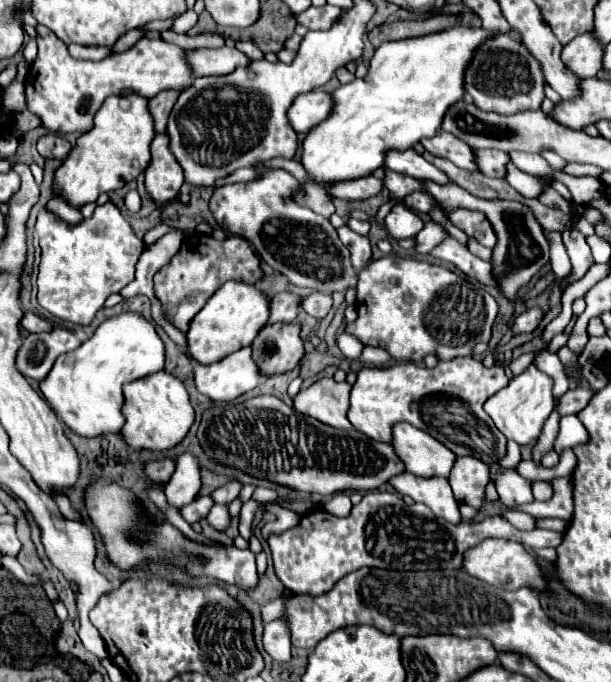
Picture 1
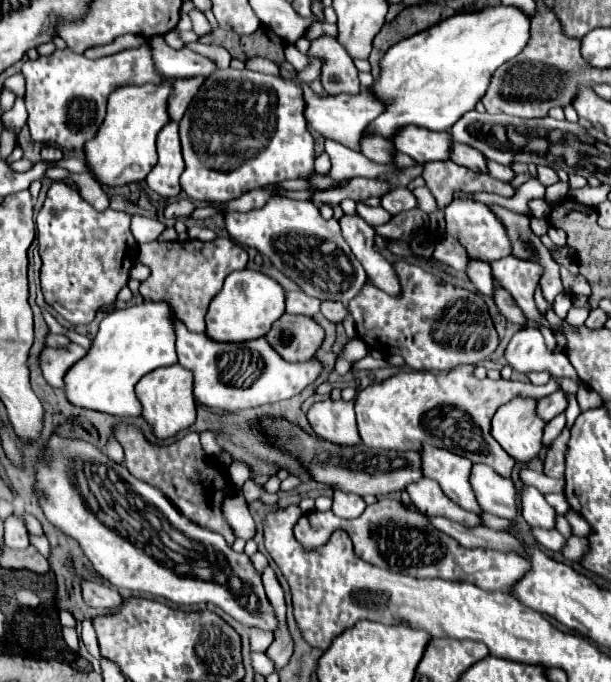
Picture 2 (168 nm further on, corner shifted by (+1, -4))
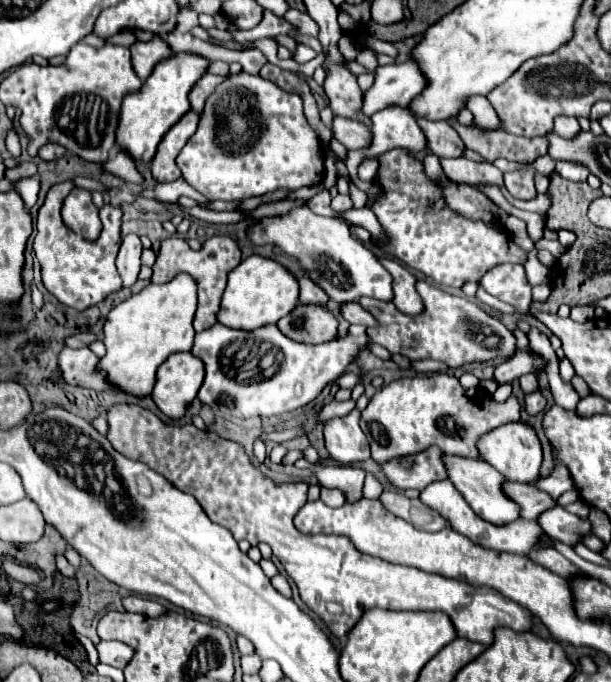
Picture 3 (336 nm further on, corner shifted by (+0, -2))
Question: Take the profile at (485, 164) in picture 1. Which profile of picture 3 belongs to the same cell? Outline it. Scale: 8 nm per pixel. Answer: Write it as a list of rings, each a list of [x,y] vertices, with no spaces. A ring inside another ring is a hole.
[[[416,118],[418,126],[422,126],[422,132],[426,136],[426,146],[432,154],[440,158],[458,158],[462,156],[464,144],[456,130],[446,120],[426,120]]]

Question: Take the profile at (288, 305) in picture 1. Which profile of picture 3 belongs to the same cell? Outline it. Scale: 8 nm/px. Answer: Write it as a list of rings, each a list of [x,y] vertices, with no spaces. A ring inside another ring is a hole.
[[[308,276],[300,278],[300,302],[304,304],[326,304],[328,296],[318,288],[318,284],[312,284]]]

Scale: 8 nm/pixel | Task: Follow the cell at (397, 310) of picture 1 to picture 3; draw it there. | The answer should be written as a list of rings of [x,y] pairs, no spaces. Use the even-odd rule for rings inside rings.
[[[418,280],[418,292],[424,300],[424,312],[418,316],[406,316],[396,310],[392,302],[368,300],[362,298],[360,304],[368,308],[380,322],[378,328],[368,328],[368,336],[372,342],[384,346],[392,354],[408,356],[410,360],[442,360],[450,368],[462,368],[472,362],[486,362],[494,358],[510,358],[516,352],[516,338],[512,330],[508,330],[500,320],[486,314],[480,306],[466,298],[450,296],[442,292],[438,286],[428,284],[426,280]]]

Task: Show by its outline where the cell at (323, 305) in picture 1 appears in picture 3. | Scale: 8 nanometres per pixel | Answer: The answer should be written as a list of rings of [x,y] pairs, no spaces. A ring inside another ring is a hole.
[[[354,302],[354,304],[342,304],[342,316],[344,316],[350,324],[378,326],[378,320],[374,320],[374,316],[370,316],[370,312],[368,312],[366,308],[362,308],[358,302]]]

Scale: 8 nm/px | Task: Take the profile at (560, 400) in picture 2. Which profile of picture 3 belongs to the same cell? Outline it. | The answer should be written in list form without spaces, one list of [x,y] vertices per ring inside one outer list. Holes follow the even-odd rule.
[[[540,390],[530,392],[530,394],[524,396],[524,408],[526,408],[526,412],[528,412],[530,416],[536,416],[538,412],[542,412],[544,406],[546,406],[546,400],[544,400],[544,396],[540,394]]]

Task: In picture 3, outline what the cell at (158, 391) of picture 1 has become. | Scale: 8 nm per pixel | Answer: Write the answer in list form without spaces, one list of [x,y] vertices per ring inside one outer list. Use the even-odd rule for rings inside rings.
[[[174,352],[158,370],[158,382],[152,390],[152,398],[156,402],[156,406],[168,416],[168,418],[182,418],[188,404],[196,398],[200,386],[204,380],[204,364],[202,360],[194,358],[192,352]]]

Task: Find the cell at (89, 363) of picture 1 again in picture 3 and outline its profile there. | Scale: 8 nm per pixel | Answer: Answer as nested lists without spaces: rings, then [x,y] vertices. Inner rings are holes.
[[[178,274],[164,284],[148,284],[138,294],[120,302],[110,310],[104,324],[106,356],[100,360],[100,368],[108,372],[108,380],[122,392],[136,396],[150,394],[156,380],[158,366],[174,352],[188,352],[194,342],[192,318],[196,312],[198,286],[190,274]]]

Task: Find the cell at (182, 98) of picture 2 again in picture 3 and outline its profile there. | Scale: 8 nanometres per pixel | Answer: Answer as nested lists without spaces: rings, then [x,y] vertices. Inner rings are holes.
[[[204,74],[202,80],[192,88],[190,92],[190,104],[192,104],[192,110],[196,112],[202,112],[204,108],[204,102],[206,102],[206,96],[210,96],[210,92],[216,90],[216,86],[224,80],[224,76],[214,76],[214,74]]]

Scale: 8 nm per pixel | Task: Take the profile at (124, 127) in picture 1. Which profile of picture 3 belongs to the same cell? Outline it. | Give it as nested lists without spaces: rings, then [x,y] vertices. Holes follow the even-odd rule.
[[[192,52],[172,54],[168,60],[160,60],[154,66],[154,72],[150,74],[150,78],[142,84],[138,92],[132,92],[122,100],[116,142],[124,150],[128,150],[132,158],[142,162],[150,162],[154,158],[162,136],[190,110],[188,92],[206,74],[208,64],[210,60]]]

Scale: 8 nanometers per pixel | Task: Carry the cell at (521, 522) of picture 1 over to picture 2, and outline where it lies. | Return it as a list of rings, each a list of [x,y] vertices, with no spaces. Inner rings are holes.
[[[531,528],[531,534],[537,540],[537,544],[541,544],[547,550],[555,550],[557,552],[565,544],[565,538],[557,530],[537,530],[537,528]]]

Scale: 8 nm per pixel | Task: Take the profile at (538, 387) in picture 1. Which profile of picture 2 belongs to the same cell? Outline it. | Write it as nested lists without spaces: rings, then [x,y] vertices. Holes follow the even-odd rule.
[[[517,396],[509,400],[505,406],[499,406],[493,420],[491,420],[491,434],[493,438],[503,446],[505,452],[509,452],[517,462],[531,460],[539,454],[541,450],[541,436],[545,428],[545,420],[537,414],[537,400],[535,398],[525,398]]]

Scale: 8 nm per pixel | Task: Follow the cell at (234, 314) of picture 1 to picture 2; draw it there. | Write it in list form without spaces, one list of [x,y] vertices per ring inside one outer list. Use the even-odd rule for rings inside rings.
[[[253,270],[231,272],[221,292],[211,300],[205,316],[205,334],[217,342],[247,342],[269,332],[271,324],[285,312],[283,288],[269,276]]]

